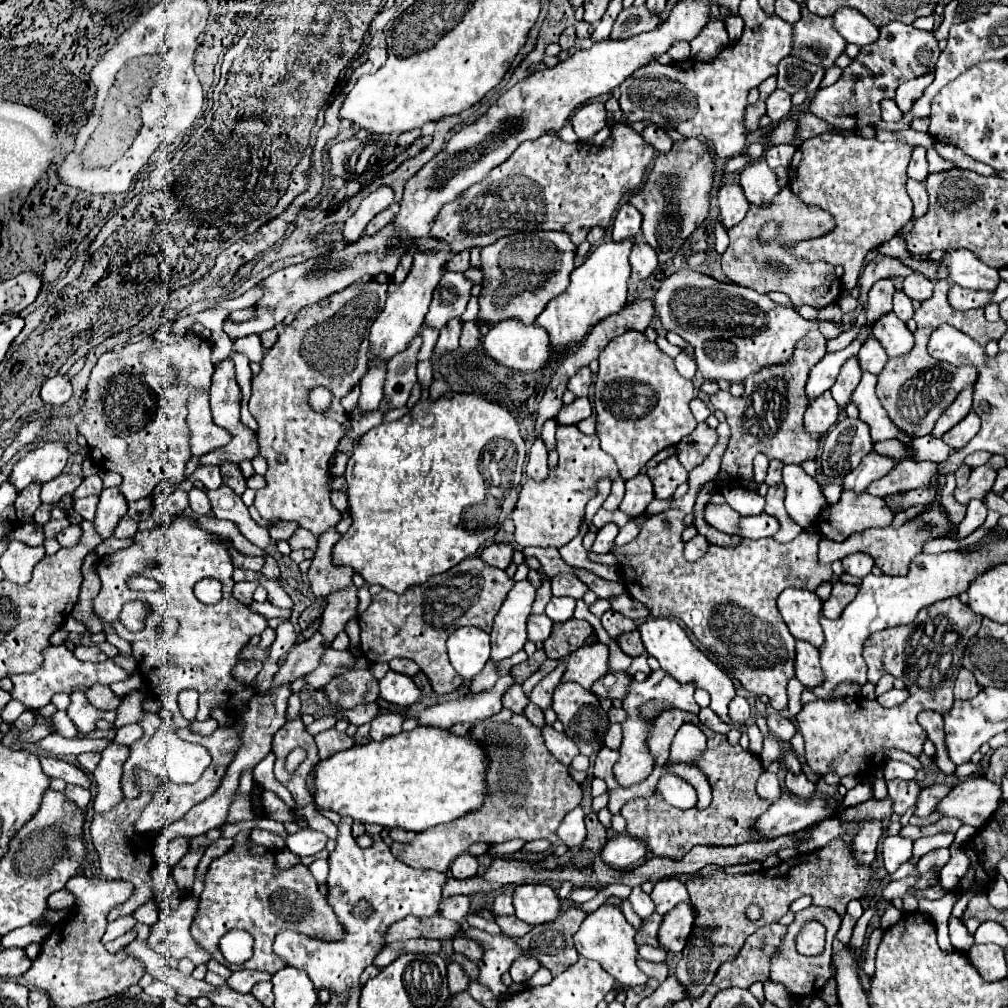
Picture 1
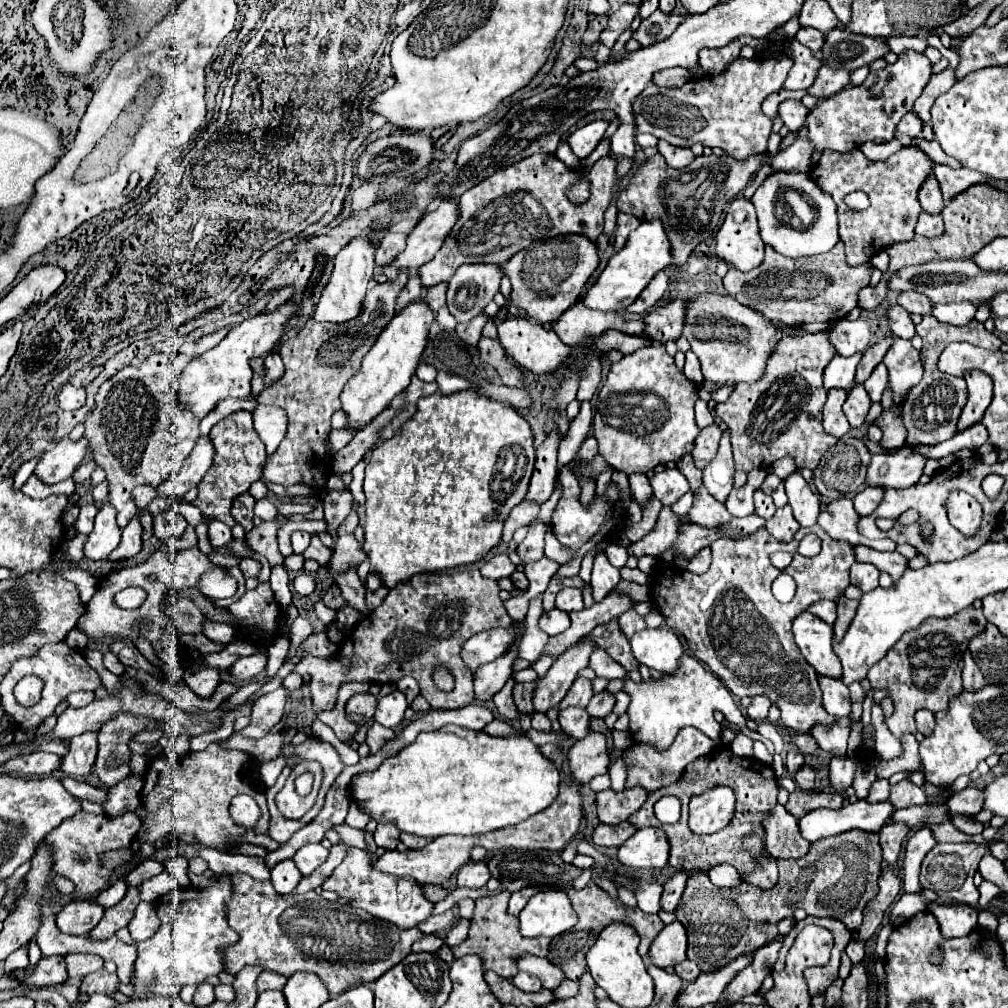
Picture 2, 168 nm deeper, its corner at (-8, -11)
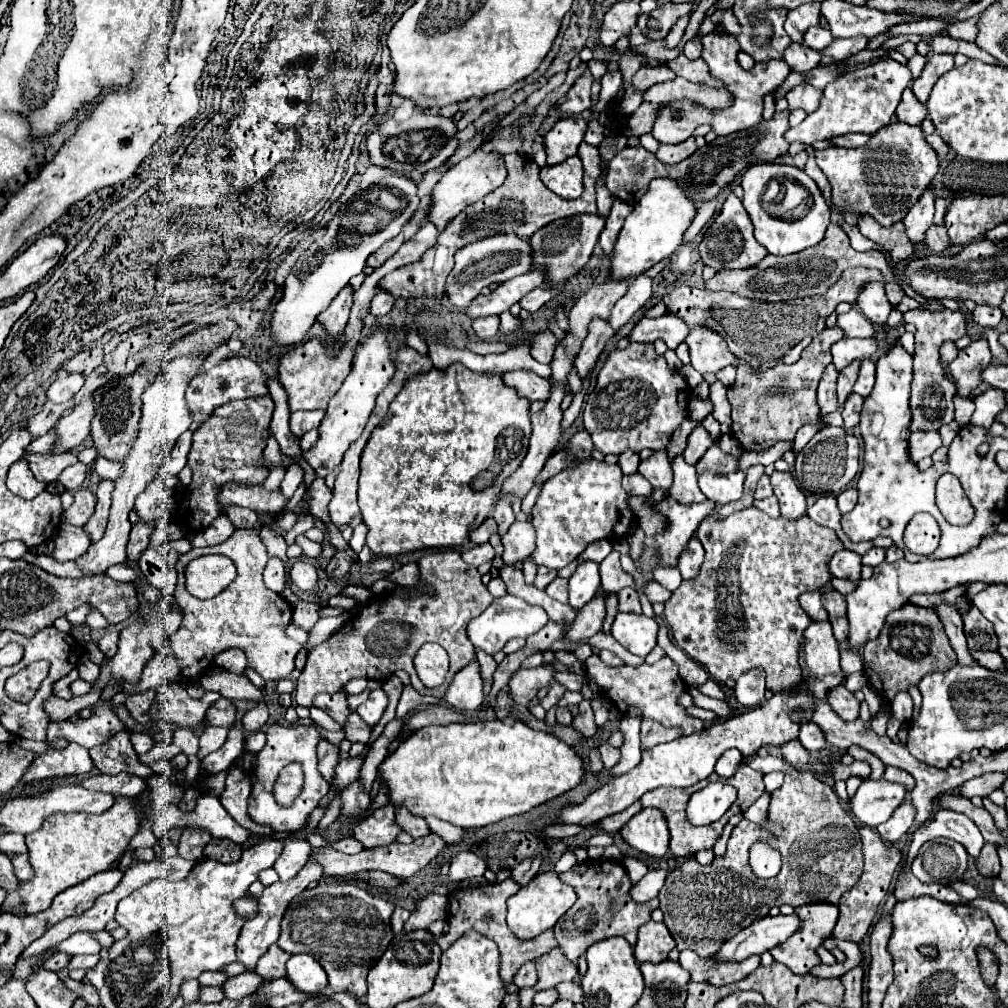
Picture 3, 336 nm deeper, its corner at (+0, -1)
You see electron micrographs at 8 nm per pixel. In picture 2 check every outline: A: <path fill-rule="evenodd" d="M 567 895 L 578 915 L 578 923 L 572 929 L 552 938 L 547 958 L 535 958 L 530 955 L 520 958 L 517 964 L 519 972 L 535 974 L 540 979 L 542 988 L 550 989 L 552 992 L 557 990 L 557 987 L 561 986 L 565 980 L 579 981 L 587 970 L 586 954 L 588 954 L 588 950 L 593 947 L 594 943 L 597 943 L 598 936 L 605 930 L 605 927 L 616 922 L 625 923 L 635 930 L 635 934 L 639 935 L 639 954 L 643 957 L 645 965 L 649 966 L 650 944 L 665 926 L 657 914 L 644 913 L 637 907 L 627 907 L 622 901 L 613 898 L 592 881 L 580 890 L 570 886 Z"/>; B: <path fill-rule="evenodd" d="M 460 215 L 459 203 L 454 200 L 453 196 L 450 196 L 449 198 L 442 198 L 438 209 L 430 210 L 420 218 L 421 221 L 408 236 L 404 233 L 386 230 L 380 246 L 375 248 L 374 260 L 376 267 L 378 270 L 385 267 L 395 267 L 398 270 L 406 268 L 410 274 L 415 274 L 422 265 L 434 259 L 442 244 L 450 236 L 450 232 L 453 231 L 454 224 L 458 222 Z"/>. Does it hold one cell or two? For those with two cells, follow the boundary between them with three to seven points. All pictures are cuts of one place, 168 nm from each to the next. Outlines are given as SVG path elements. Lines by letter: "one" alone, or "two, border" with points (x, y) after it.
A: two, border (546, 958), (558, 966), (564, 972), (567, 979)
B: two, border (407, 236), (403, 249), (385, 266)

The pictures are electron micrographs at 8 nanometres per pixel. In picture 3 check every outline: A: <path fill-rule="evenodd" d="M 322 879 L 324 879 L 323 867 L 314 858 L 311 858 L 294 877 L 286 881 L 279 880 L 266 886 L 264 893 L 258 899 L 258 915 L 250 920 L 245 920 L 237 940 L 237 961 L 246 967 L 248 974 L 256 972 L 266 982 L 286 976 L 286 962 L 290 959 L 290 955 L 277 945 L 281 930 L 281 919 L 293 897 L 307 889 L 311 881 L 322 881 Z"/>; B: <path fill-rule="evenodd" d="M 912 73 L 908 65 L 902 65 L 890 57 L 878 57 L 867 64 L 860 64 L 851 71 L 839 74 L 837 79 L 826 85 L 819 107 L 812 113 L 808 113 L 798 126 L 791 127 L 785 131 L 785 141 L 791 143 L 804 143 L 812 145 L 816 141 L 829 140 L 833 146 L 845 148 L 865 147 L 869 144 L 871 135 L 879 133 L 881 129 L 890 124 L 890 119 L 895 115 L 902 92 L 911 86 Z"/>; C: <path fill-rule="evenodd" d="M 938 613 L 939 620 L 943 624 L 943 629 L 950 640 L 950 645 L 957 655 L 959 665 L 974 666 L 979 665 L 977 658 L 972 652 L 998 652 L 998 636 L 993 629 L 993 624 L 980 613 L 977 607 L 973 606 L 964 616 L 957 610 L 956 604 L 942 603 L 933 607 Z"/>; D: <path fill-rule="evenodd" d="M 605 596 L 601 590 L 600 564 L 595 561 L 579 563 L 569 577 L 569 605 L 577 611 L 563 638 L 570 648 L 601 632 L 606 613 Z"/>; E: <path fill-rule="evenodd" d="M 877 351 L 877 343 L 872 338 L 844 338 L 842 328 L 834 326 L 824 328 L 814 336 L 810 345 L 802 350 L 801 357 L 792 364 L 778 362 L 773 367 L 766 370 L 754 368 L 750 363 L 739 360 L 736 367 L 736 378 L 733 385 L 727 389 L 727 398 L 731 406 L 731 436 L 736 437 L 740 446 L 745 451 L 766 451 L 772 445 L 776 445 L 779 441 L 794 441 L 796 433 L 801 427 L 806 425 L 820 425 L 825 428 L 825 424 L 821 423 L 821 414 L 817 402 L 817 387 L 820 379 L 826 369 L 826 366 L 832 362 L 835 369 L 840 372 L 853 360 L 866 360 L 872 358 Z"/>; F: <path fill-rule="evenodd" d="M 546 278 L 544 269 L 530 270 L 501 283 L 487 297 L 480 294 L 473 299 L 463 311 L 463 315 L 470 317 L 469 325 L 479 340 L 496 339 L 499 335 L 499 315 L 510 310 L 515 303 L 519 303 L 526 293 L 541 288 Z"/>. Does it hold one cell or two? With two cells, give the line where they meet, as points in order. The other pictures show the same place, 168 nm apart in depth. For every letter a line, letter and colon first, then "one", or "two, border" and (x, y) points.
A: two, border (276, 943), (258, 959), (255, 964), (255, 971)
B: two, border (870, 136), (866, 132), (847, 132), (833, 136), (829, 140)
C: two, border (962, 616), (962, 628), (966, 645), (971, 652)
D: two, border (600, 590), (588, 602), (576, 610)
E: two, border (843, 338), (838, 340), (829, 349), (831, 361)
F: two, border (498, 316), (495, 314), (479, 316), (470, 321)

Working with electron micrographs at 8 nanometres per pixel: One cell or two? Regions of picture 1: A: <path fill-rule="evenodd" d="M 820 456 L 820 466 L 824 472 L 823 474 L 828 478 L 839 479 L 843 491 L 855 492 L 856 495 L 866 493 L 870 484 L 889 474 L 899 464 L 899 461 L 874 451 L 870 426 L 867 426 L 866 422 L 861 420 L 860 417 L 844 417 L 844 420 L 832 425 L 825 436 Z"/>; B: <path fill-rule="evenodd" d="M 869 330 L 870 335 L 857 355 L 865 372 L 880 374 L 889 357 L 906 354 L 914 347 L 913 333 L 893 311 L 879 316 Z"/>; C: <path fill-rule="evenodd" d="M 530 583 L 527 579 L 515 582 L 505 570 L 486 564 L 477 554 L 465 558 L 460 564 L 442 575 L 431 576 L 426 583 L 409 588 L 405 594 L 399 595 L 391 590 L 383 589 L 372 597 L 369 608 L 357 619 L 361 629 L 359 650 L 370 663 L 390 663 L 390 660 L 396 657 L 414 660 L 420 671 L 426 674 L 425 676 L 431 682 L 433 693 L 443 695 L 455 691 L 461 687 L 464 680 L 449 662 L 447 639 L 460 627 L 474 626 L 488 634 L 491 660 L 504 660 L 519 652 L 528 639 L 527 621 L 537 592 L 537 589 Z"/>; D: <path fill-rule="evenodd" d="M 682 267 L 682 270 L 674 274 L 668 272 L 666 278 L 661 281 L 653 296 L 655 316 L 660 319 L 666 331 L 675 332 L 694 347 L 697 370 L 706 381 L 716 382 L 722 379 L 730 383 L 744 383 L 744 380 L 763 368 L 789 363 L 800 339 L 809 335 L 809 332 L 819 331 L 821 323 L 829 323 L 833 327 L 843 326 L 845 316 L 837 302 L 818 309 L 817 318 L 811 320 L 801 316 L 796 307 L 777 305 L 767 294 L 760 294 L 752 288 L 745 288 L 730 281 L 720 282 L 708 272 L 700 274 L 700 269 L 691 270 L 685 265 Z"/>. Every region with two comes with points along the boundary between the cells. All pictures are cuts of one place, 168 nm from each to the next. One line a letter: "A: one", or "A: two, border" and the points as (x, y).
A: two, border (873, 451), (851, 471), (838, 478)
B: two, border (870, 335), (879, 342), (888, 357)
C: two, border (515, 582), (493, 617), (491, 630), (488, 634)
D: one

